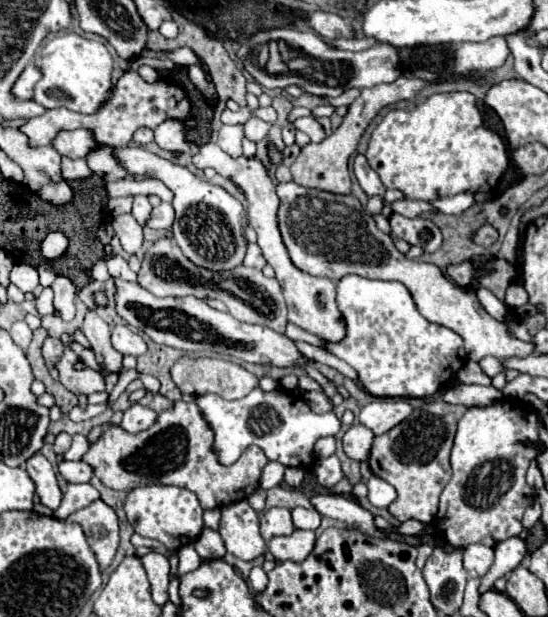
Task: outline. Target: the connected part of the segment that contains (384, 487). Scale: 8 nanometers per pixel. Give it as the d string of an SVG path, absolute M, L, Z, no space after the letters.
M371 476L367 482L367 488L369 488L367 498L375 508L389 508L391 502L395 500L395 494L397 494L395 488L379 476Z

